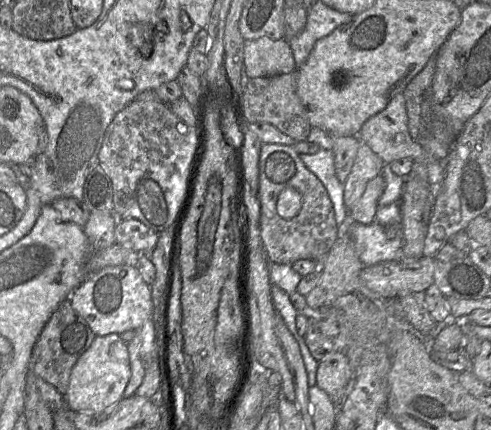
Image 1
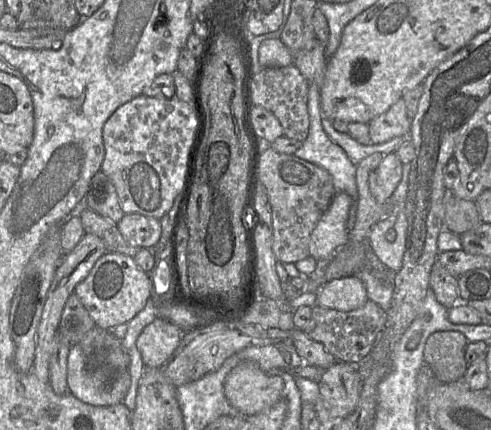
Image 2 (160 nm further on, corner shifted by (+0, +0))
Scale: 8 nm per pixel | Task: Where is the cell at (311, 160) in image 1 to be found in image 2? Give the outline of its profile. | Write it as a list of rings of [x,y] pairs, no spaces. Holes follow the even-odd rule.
[[[309,82],[308,112],[310,117],[309,134],[307,139],[303,142],[302,147],[299,148],[294,153],[294,155],[328,171],[329,174],[332,176],[333,185],[336,190],[336,193],[346,192],[353,198],[354,202],[350,208],[349,218],[347,222],[347,228],[348,230],[350,230],[354,225],[356,217],[355,200],[357,198],[357,186],[356,186],[357,165],[352,163],[352,161],[349,159],[345,151],[338,144],[333,142],[323,129],[322,126],[323,113],[321,110],[320,88],[314,82]]]

